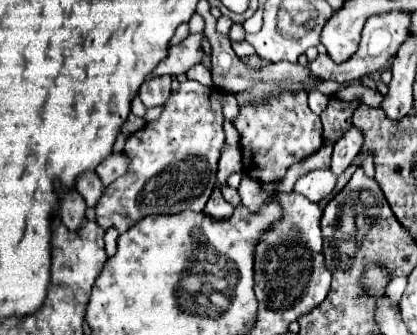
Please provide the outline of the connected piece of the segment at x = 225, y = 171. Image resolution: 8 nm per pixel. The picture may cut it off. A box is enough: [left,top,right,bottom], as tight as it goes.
[218,145,242,183]

